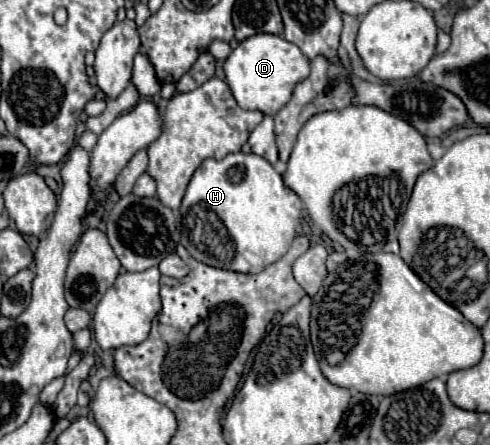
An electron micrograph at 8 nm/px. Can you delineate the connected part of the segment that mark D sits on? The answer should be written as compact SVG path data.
M258 33L238 43L238 47L224 61L226 83L230 85L238 105L242 109L256 109L264 115L274 115L292 97L292 89L298 81L310 73L308 57L290 41L272 33Z

